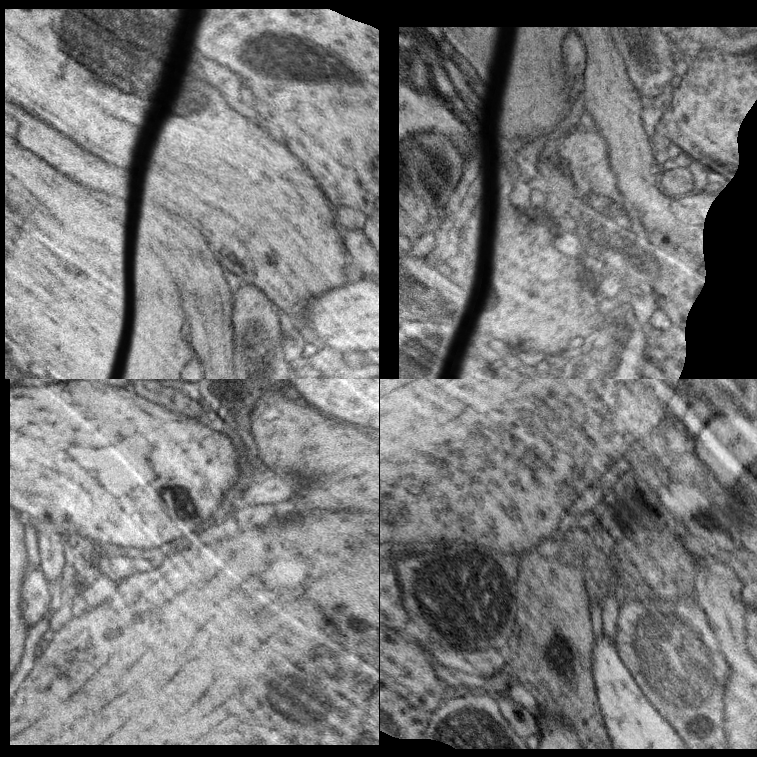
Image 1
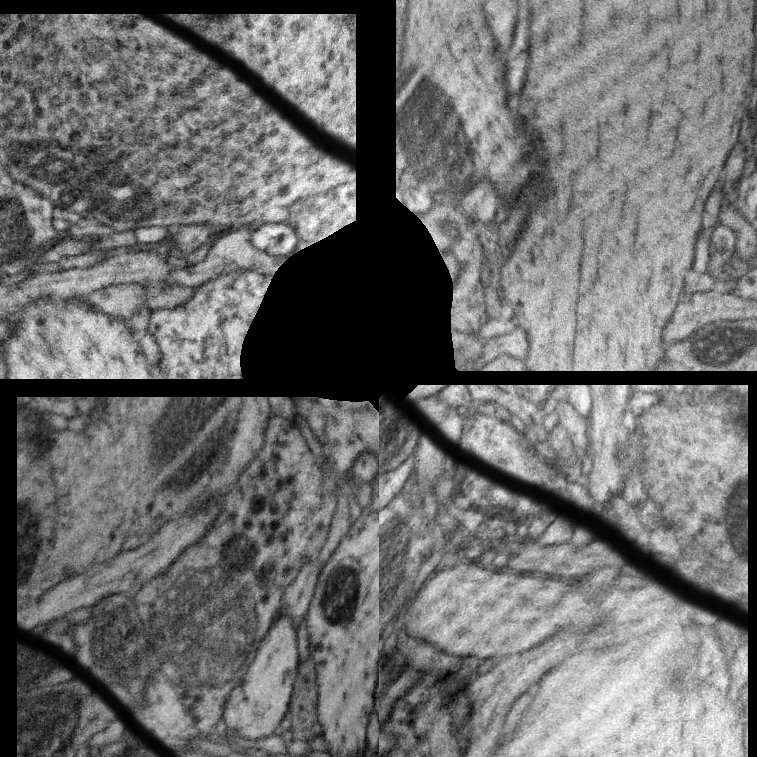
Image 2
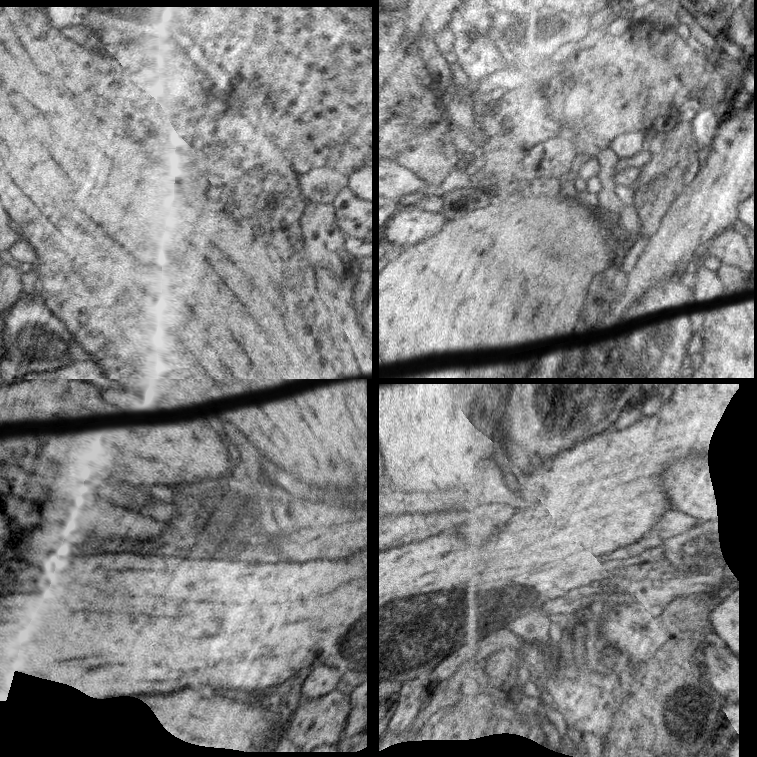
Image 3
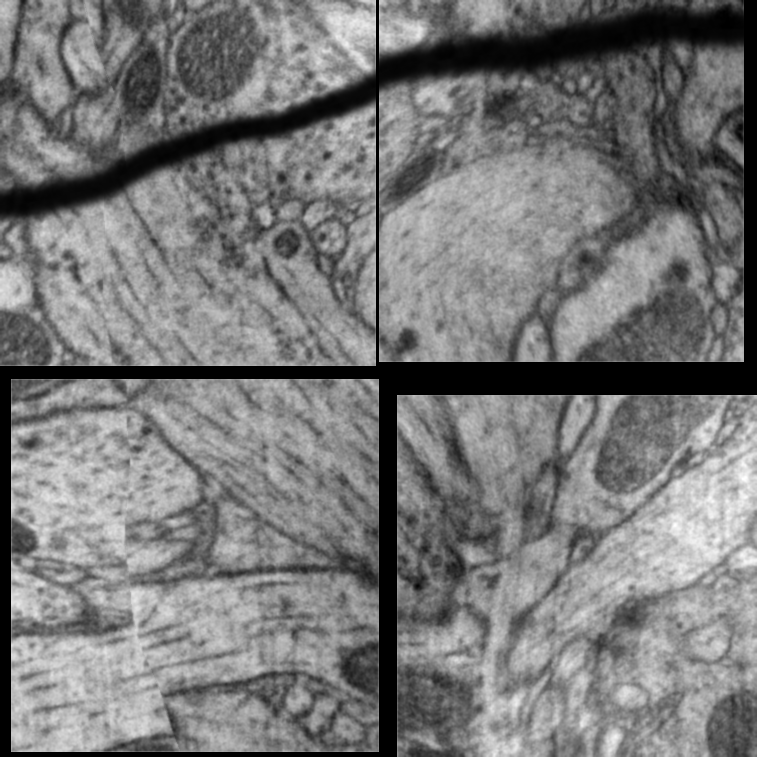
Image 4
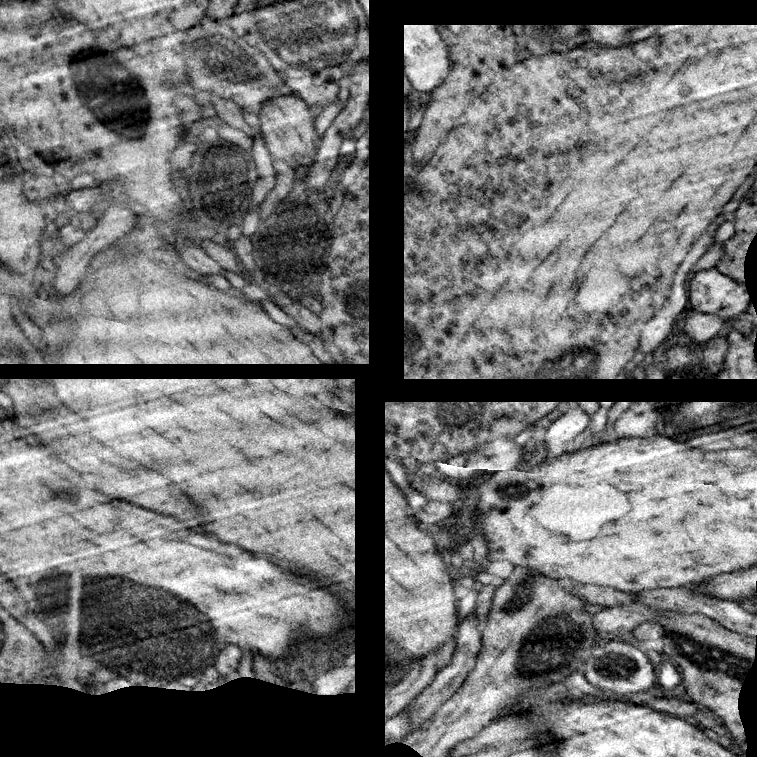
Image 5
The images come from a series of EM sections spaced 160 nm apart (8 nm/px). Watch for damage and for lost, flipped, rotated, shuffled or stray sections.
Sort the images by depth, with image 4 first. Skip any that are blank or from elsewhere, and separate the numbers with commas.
4, 3, 1, 5, 2

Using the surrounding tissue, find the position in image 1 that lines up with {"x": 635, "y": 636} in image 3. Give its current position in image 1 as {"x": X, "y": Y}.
{"x": 365, "y": 115}

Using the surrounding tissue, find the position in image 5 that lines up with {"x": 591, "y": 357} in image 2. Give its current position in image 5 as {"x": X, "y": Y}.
{"x": 428, "y": 704}

